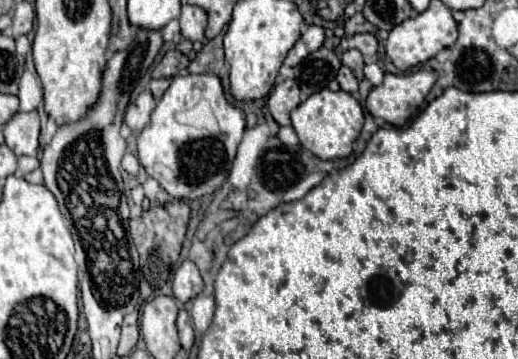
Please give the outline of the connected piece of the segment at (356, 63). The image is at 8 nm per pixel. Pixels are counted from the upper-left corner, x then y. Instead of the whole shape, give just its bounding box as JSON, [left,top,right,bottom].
[342,50,364,80]

